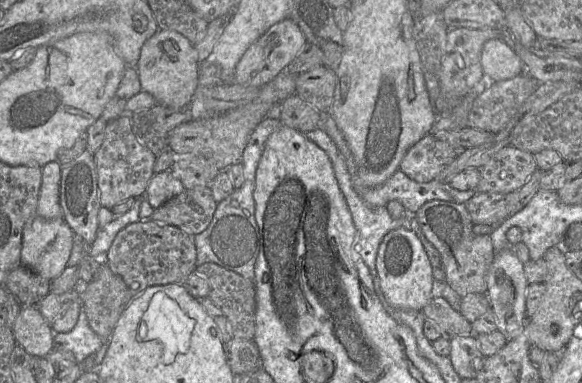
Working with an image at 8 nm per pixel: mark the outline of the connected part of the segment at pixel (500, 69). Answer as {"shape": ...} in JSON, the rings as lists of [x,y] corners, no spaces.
{"shape":[[[501,37],[485,42],[481,52],[481,65],[484,76],[490,82],[511,79],[524,71],[520,56]]]}

